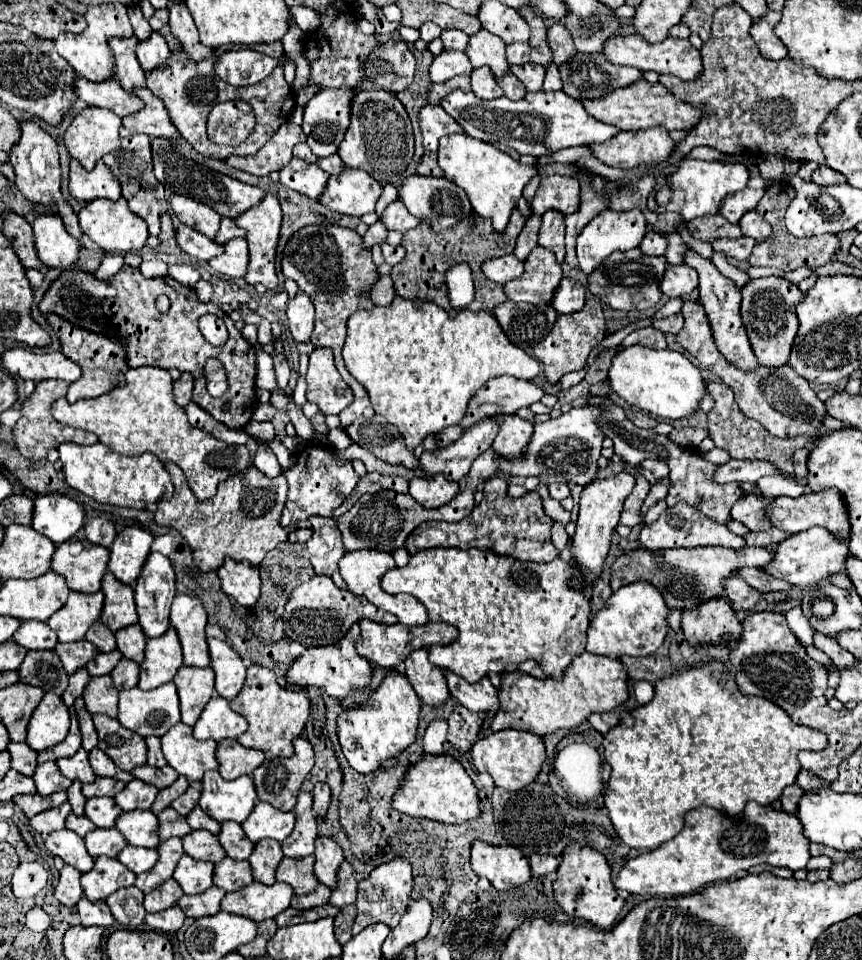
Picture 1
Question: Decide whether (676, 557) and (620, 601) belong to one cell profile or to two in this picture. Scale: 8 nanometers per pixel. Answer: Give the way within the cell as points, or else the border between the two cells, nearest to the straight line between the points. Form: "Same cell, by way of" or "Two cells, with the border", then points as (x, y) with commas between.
Two cells, with the border (614, 591), (620, 590), (623, 586), (633, 584), (633, 582), (650, 582), (650, 585), (655, 585), (659, 589), (666, 605), (670, 609)

